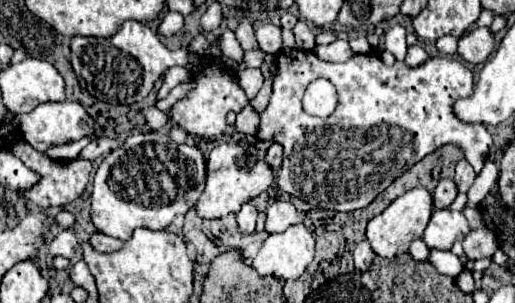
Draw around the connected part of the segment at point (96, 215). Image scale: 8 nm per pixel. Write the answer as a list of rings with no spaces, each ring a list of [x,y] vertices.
[[[140,132],[112,150],[96,170],[90,220],[98,232],[128,240],[136,228],[164,230],[174,216],[186,214],[200,198],[206,160],[196,146],[176,144],[162,132]]]

